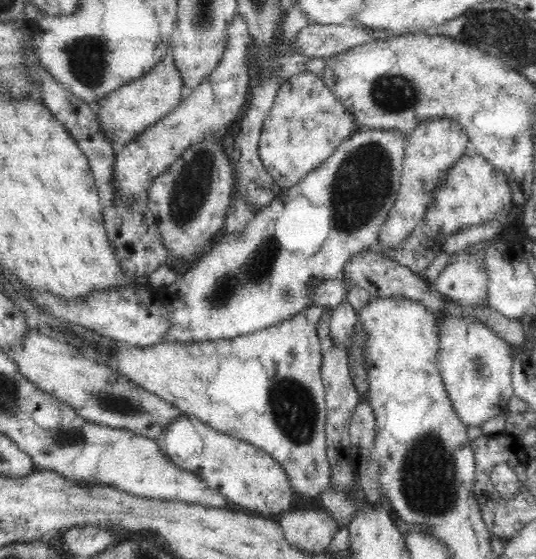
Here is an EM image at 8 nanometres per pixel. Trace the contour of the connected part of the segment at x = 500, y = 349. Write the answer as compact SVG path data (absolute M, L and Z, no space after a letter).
M447 316L440 324L440 348L437 368L442 376L443 384L457 416L467 427L480 426L491 417L507 414L509 399L514 396L512 386L513 355L515 347L507 343L495 330L485 322L466 318L465 316Z

